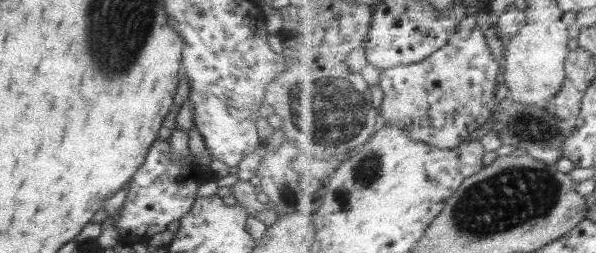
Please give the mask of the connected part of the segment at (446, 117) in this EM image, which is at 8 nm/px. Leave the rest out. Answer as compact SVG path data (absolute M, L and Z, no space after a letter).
M472 16L466 17L459 23L449 42L425 61L380 70L379 87L383 92L380 105L381 123L406 127L416 141L425 141L446 150L454 149L474 129L482 127L496 109L499 101L494 96L494 89L498 83L503 82L502 64L502 61L494 59L490 45L486 43L486 37L480 31L476 19Z

